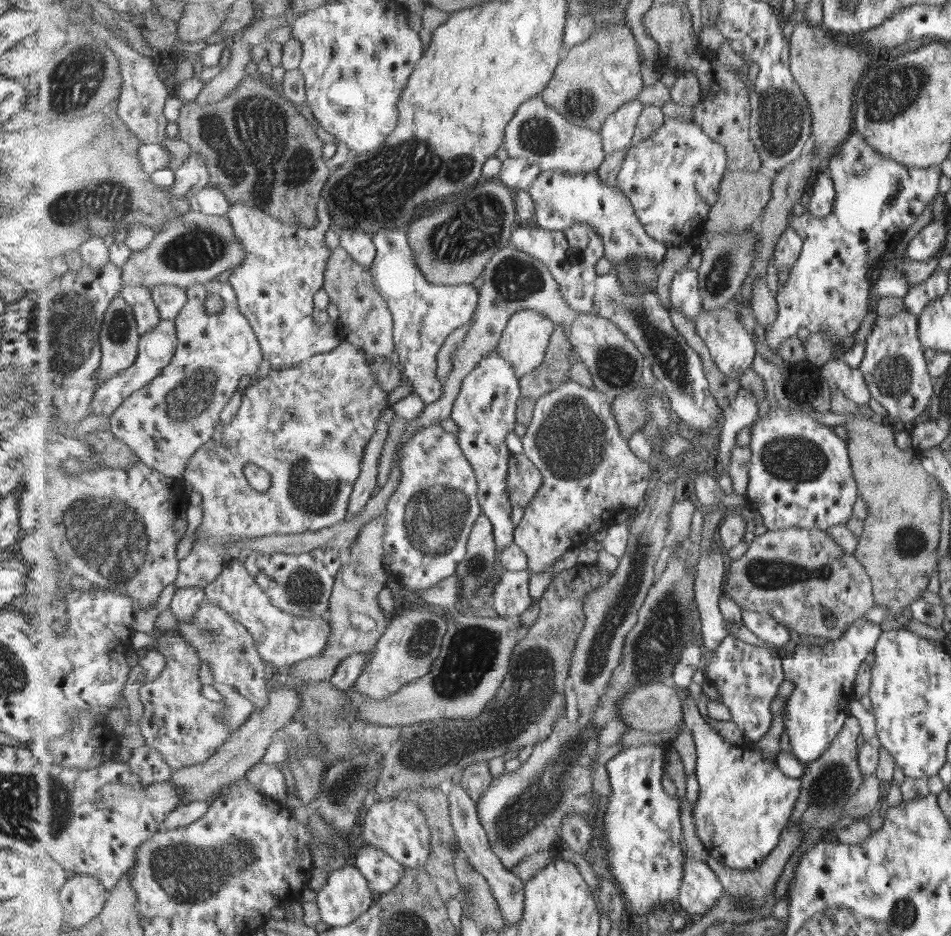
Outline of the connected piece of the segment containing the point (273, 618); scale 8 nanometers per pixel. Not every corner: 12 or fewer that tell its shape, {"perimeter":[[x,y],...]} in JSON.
{"perimeter":[[241,565],[206,596],[255,636],[271,669],[321,655],[329,614],[274,605]]}

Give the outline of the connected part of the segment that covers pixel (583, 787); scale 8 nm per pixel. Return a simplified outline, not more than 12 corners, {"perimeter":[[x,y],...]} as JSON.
{"perimeter":[[561,716],[478,802],[510,870],[595,808],[592,717]]}

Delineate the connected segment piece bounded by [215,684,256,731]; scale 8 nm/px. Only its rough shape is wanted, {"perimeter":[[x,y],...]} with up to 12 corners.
{"perimeter":[[216,684],[224,698],[227,728],[238,730],[256,711],[255,705],[227,684]]}

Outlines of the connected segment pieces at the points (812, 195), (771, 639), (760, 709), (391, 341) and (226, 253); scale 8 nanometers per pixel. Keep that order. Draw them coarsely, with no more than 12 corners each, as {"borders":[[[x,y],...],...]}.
{"borders":[[[823,168],[810,187],[807,212],[831,215],[836,188]],[[744,610],[744,624],[758,639],[777,647],[791,632],[770,614]],[[727,635],[706,681],[752,742],[773,724],[785,681],[771,650]],[[331,250],[324,289],[338,333],[370,358],[396,350],[394,316],[374,275]],[[189,210],[122,266],[188,289],[245,260],[229,217]]]}

